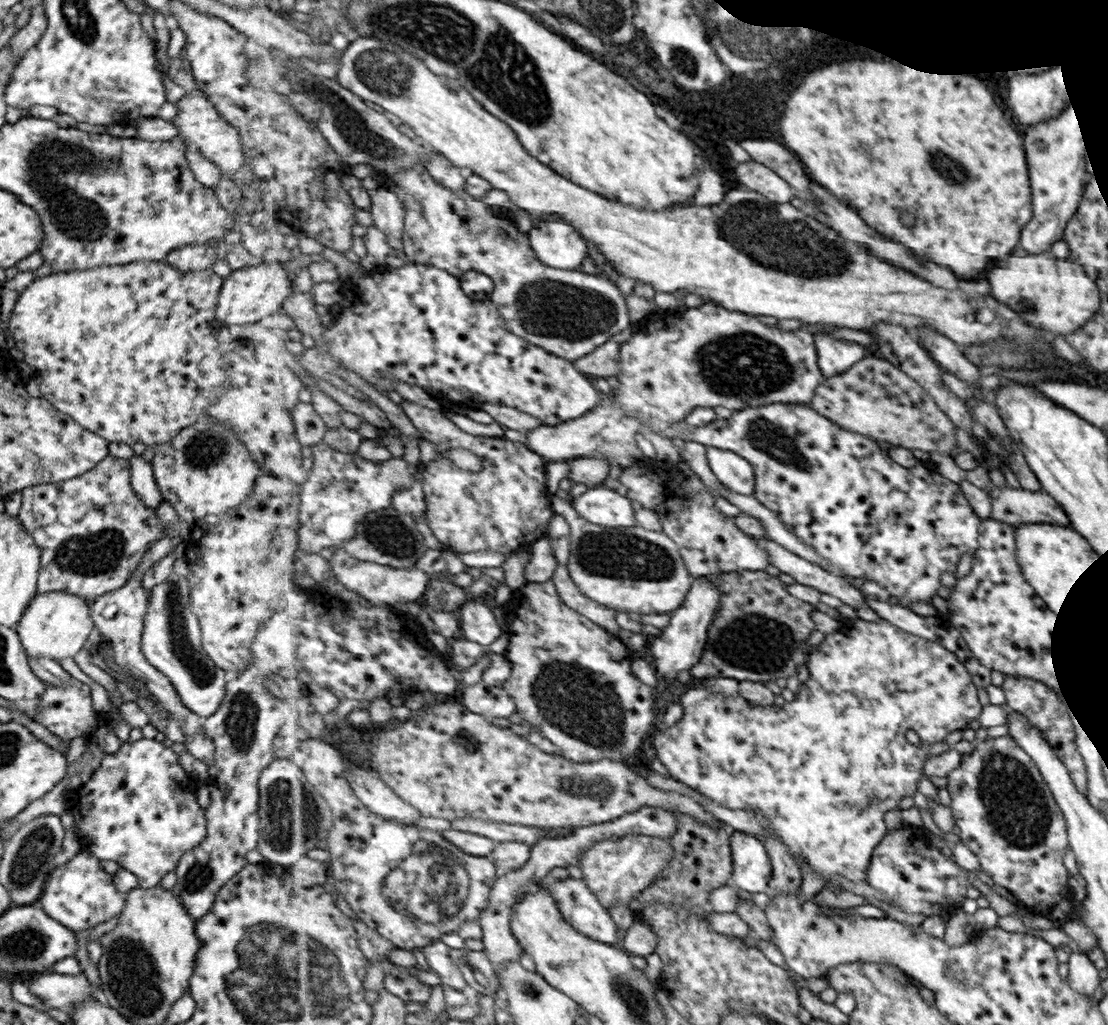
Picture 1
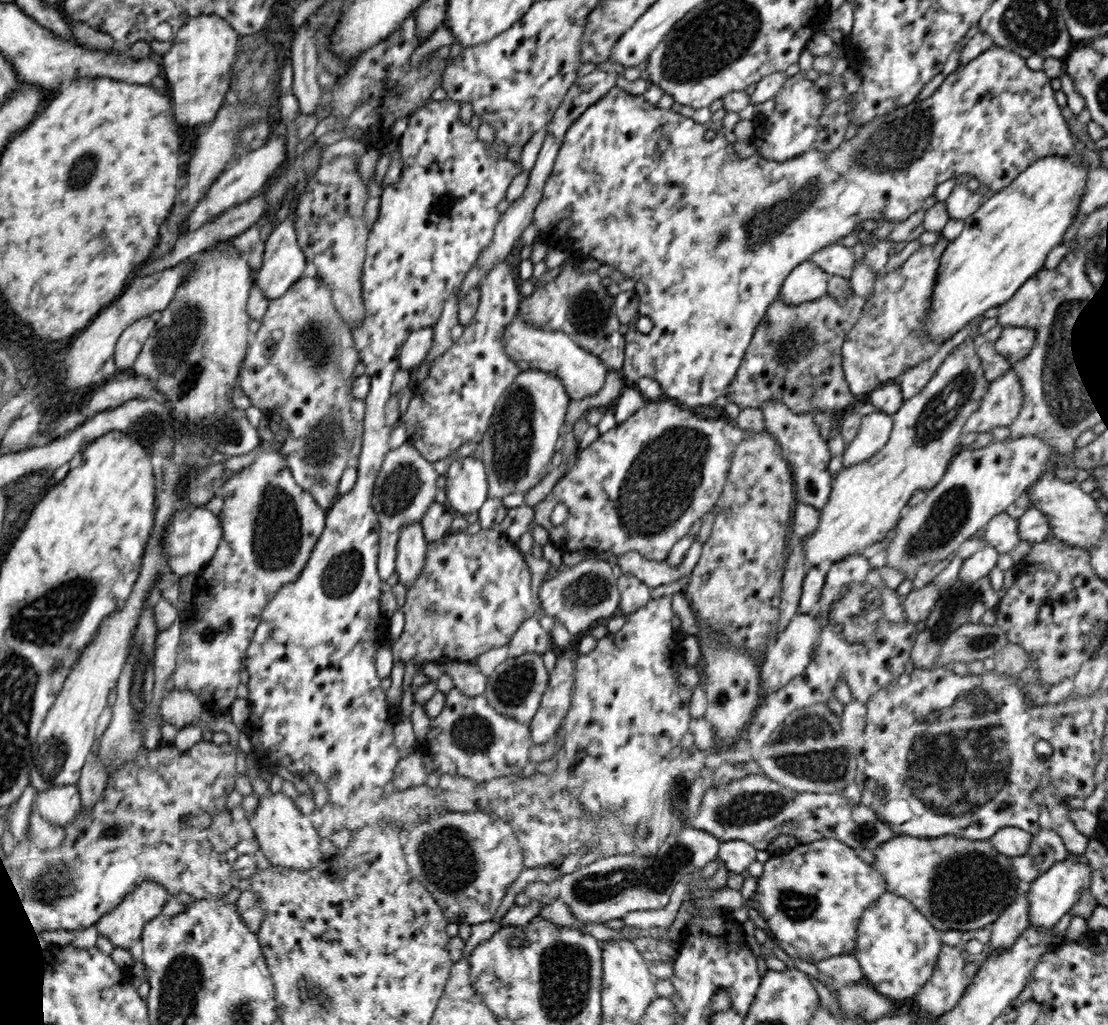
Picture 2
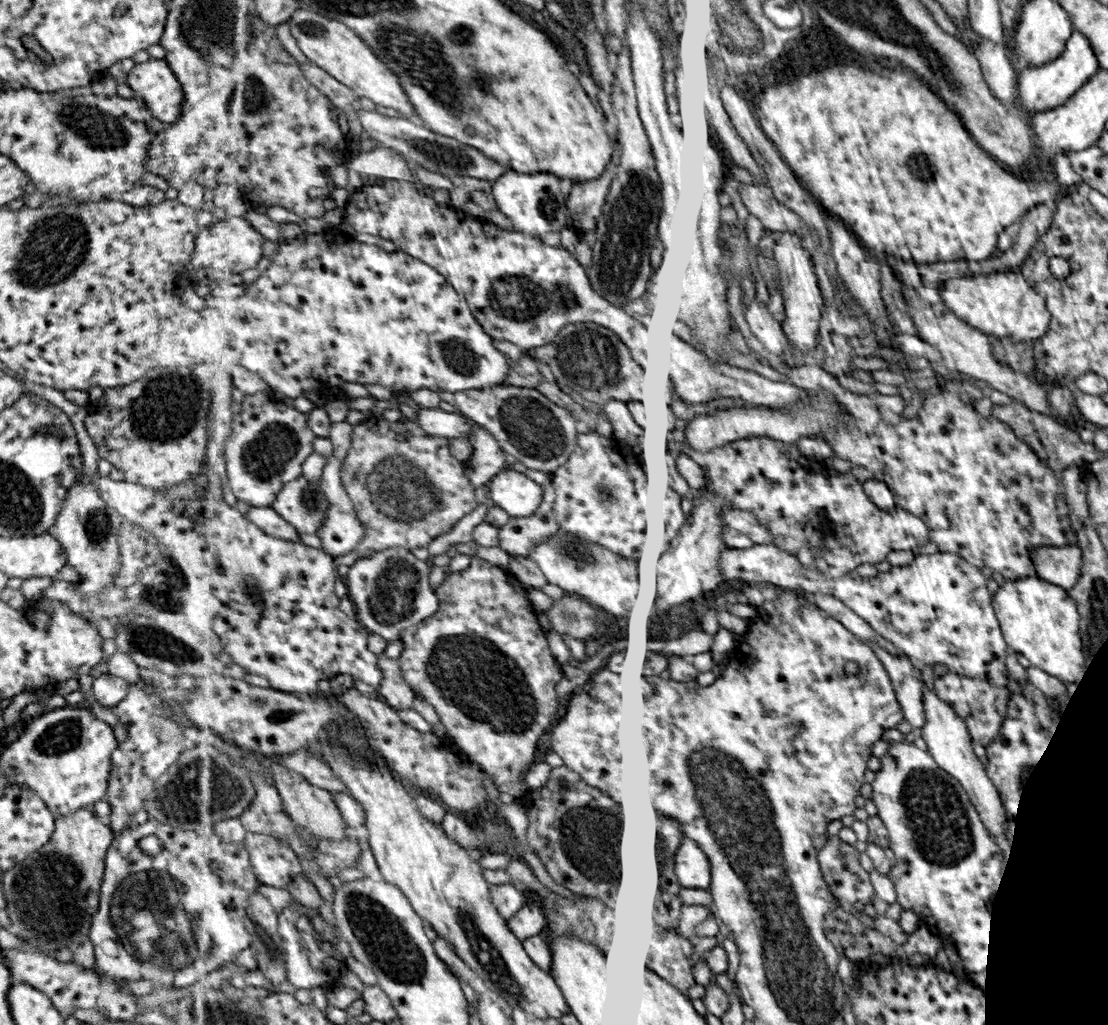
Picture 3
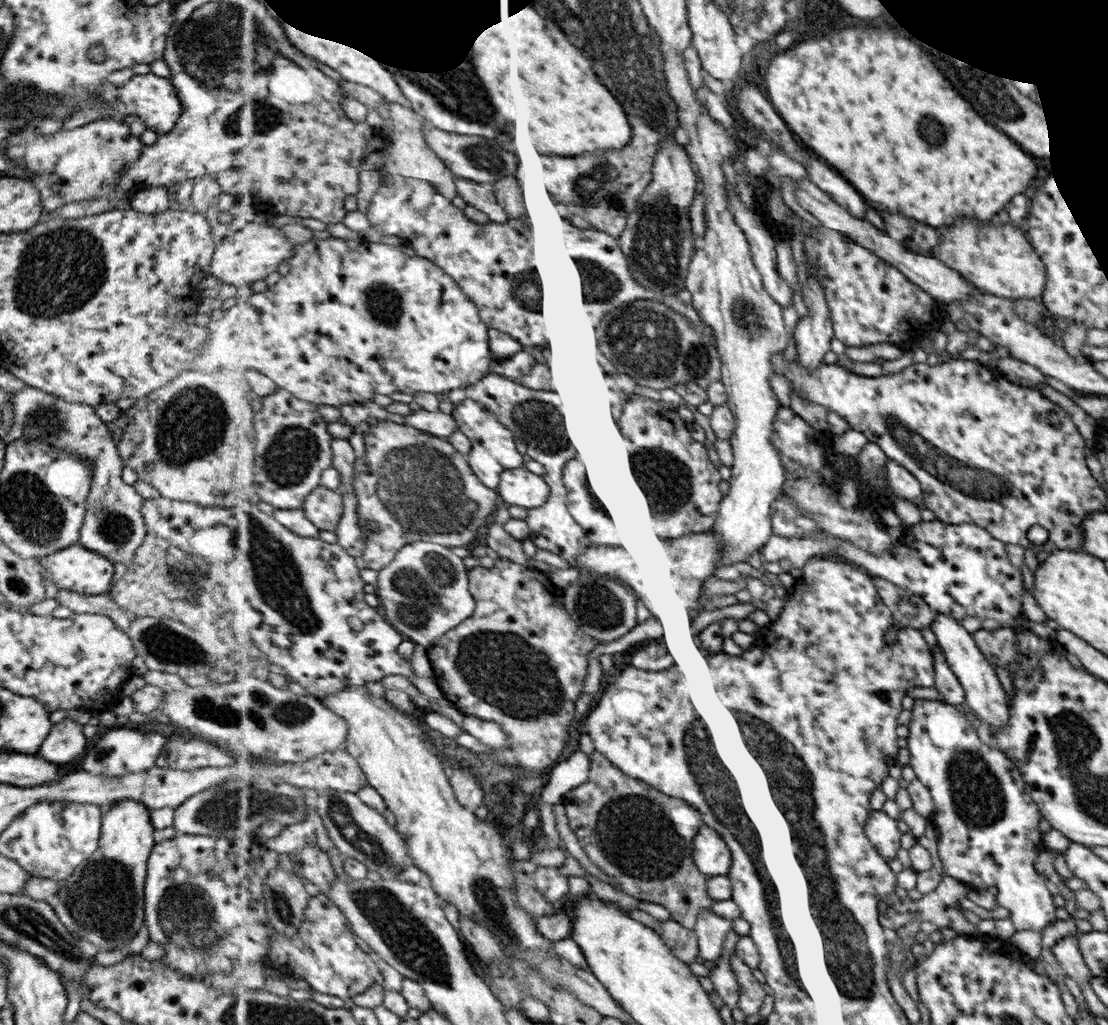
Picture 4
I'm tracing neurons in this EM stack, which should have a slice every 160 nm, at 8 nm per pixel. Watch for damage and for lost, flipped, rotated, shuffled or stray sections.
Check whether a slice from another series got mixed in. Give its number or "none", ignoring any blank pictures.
none

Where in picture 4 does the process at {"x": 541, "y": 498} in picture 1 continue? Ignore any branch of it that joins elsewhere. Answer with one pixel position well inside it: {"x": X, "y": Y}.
{"x": 419, "y": 487}

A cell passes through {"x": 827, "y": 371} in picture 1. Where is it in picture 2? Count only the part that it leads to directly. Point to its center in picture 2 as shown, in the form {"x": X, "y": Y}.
{"x": 284, "y": 261}

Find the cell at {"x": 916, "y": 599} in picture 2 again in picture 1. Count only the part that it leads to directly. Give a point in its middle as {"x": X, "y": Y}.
{"x": 440, "y": 959}

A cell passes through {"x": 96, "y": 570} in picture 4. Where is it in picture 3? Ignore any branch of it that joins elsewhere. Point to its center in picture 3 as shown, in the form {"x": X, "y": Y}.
{"x": 22, "y": 557}

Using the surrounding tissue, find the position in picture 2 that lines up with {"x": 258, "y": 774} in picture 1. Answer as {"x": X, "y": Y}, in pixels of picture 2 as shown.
{"x": 768, "y": 789}

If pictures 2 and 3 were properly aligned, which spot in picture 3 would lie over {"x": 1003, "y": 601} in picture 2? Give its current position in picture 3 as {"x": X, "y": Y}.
{"x": 313, "y": 1003}

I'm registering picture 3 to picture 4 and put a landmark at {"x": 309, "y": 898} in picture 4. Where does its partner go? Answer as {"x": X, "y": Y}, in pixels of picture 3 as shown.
{"x": 275, "y": 889}

